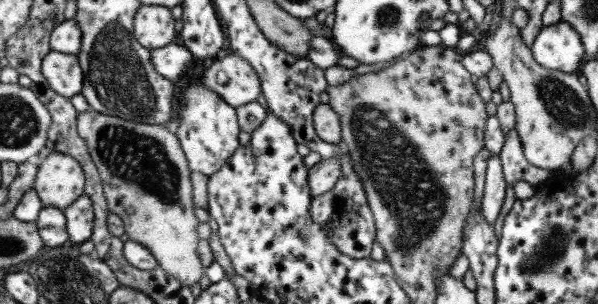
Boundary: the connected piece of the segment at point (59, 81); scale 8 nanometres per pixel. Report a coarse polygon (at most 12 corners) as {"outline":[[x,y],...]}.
{"outline":[[50,50],[40,70],[56,94],[81,91],[76,55]]}

